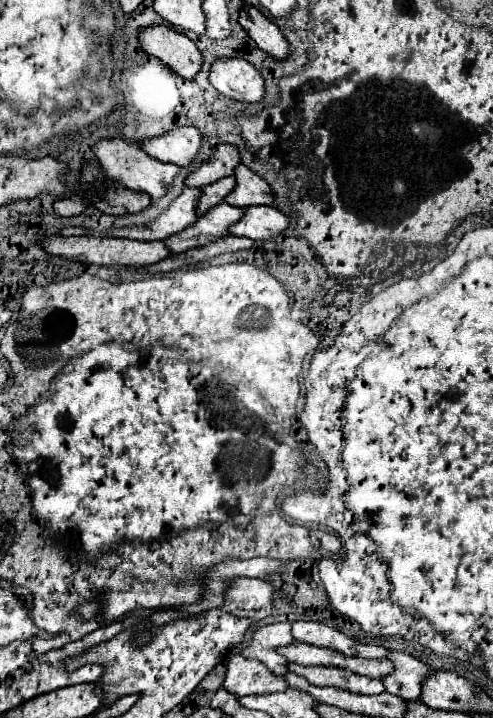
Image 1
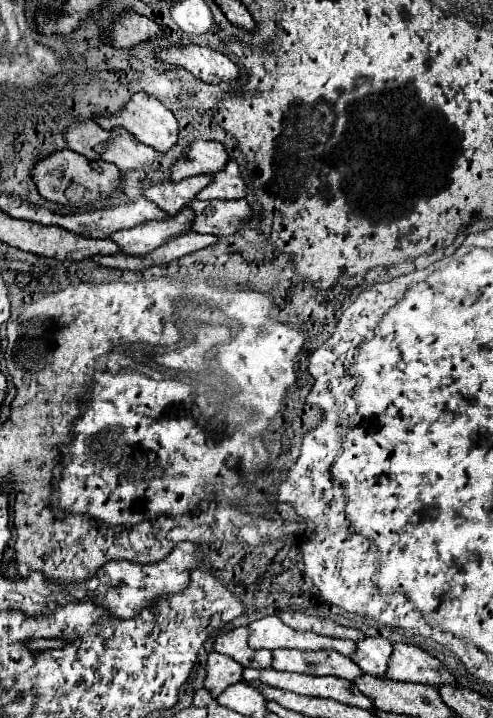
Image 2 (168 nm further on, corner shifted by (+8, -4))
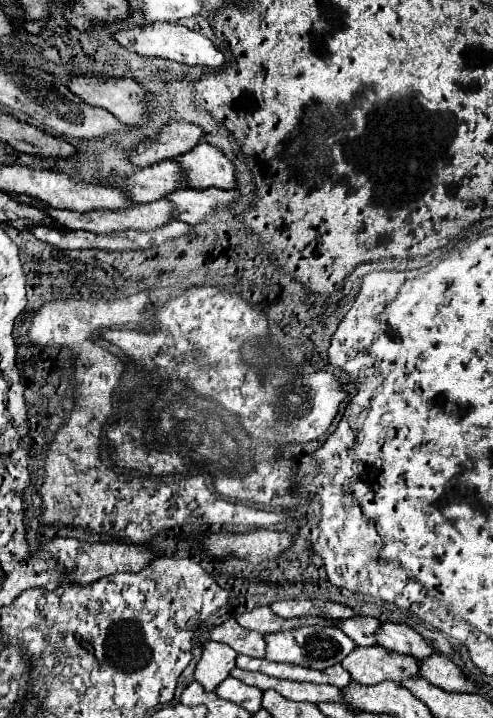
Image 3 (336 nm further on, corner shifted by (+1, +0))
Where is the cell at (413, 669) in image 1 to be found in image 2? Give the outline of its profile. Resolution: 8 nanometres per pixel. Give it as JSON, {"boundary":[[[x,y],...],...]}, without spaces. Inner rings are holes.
{"boundary":[[[368,637],[360,643],[356,643],[358,651],[352,657],[352,661],[372,677],[386,679],[388,671],[388,661],[392,657],[392,643],[384,637]]]}

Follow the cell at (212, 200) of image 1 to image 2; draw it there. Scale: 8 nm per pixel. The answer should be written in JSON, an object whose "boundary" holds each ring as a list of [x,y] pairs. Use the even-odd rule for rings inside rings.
{"boundary":[[[202,175],[202,177],[192,177],[192,179],[184,179],[184,183],[158,183],[152,185],[144,197],[150,199],[152,203],[156,203],[160,209],[168,211],[168,215],[176,215],[180,209],[184,209],[186,205],[190,205],[196,195],[208,187],[212,183],[212,175]]]}

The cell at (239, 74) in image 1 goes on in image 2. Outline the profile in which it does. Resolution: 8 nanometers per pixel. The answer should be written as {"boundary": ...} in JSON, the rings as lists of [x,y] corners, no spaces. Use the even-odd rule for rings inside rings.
{"boundary":[[[198,45],[170,47],[158,51],[158,57],[168,63],[176,59],[176,65],[182,65],[196,79],[210,85],[222,85],[222,83],[236,85],[240,79],[240,69],[226,55],[210,47],[198,47]]]}

